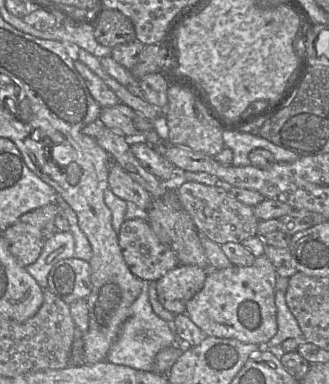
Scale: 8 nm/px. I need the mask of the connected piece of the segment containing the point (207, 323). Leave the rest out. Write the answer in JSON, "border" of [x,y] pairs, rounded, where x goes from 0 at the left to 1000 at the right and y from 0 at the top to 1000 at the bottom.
{"border":[[[805,664],[778,669],[763,693],[705,690],[684,701],[638,701],[614,753],[571,784],[562,818],[629,875],[708,880],[742,893],[809,898],[812,904],[812,891],[842,865],[839,724],[839,701]]]}

